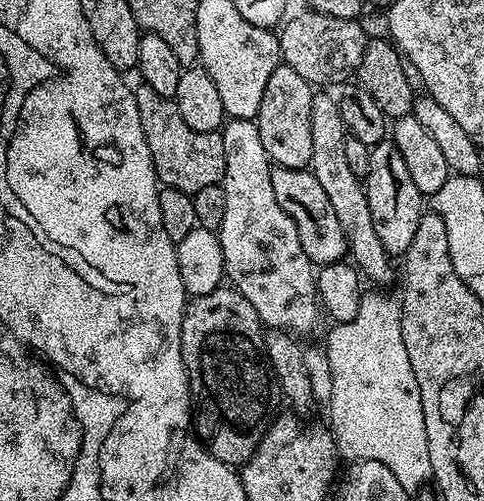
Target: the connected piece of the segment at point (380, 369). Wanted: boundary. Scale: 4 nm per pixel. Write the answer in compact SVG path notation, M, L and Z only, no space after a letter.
M374 291L378 293L363 292L360 307L356 310L356 319L344 321L333 326L334 330L326 339L326 365L330 368L330 421L328 428L334 435L334 442L338 448L338 456L343 462L375 461L384 463L396 479L404 483L410 481L427 480L430 477L430 460L428 459L428 435L424 431L424 411L420 403L420 387L416 383L416 374L412 371L412 362L408 359L408 351L404 348L404 335L402 334L402 302L390 291Z

